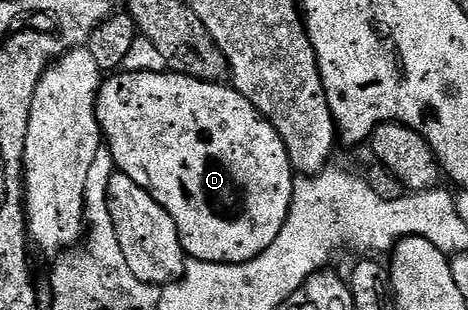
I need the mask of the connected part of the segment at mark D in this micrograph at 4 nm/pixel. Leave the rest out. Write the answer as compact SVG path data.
M170 70L115 74L102 81L99 89L98 110L99 124L103 128L103 135L111 149L112 158L116 160L118 167L126 176L133 178L133 182L137 182L137 186L146 188L149 195L171 215L177 226L177 234L181 238L184 253L192 261L200 260L206 264L244 264L250 260L256 260L262 252L269 250L269 246L273 246L273 242L277 242L277 236L281 234L281 228L285 226L287 221L291 202L295 199L297 173L282 132L234 86L228 86L223 82L198 80L192 76L183 76L180 72Z

